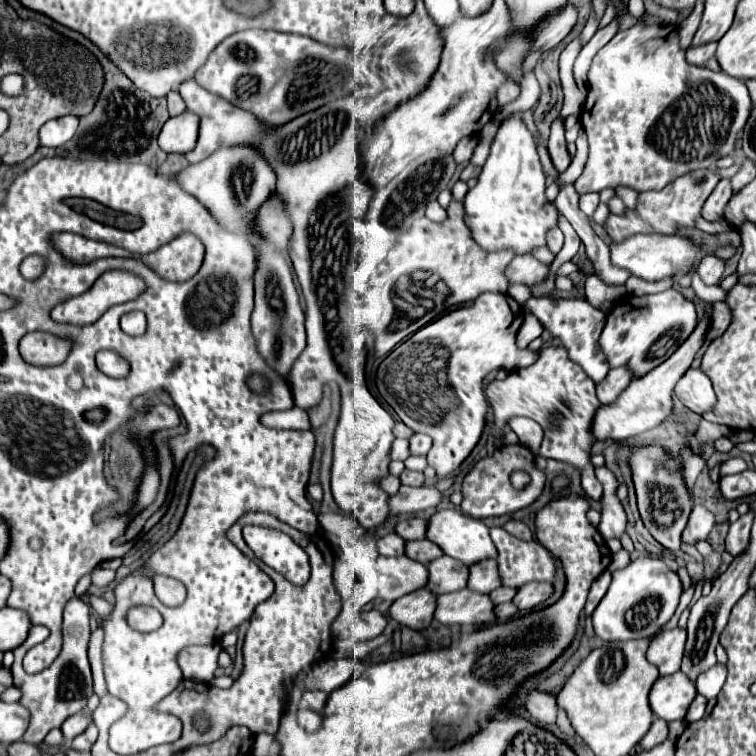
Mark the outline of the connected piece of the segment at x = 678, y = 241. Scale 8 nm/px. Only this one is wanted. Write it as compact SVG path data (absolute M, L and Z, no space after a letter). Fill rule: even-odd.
M634 234L622 242L610 244L610 260L618 268L630 270L634 276L640 276L644 280L662 280L666 276L682 276L690 274L698 268L702 256L706 252L698 248L692 240L680 238L680 236L658 236L658 234Z

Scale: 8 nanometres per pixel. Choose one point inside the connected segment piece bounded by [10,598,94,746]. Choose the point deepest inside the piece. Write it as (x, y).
(51, 696)

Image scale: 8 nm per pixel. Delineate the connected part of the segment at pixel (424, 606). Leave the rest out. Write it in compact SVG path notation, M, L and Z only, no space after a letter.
M420 588L414 590L412 594L406 594L404 598L398 598L388 608L388 614L402 626L422 630L432 622L434 610L436 610L436 596L430 590Z

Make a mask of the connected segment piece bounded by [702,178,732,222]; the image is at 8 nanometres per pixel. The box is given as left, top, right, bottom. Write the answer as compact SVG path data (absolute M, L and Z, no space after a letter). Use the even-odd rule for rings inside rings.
M722 178L718 182L718 186L714 188L714 192L708 196L704 208L702 208L702 216L710 222L714 220L720 220L722 218L722 212L724 212L724 206L728 204L732 196L732 186L730 186L730 180L728 178Z

